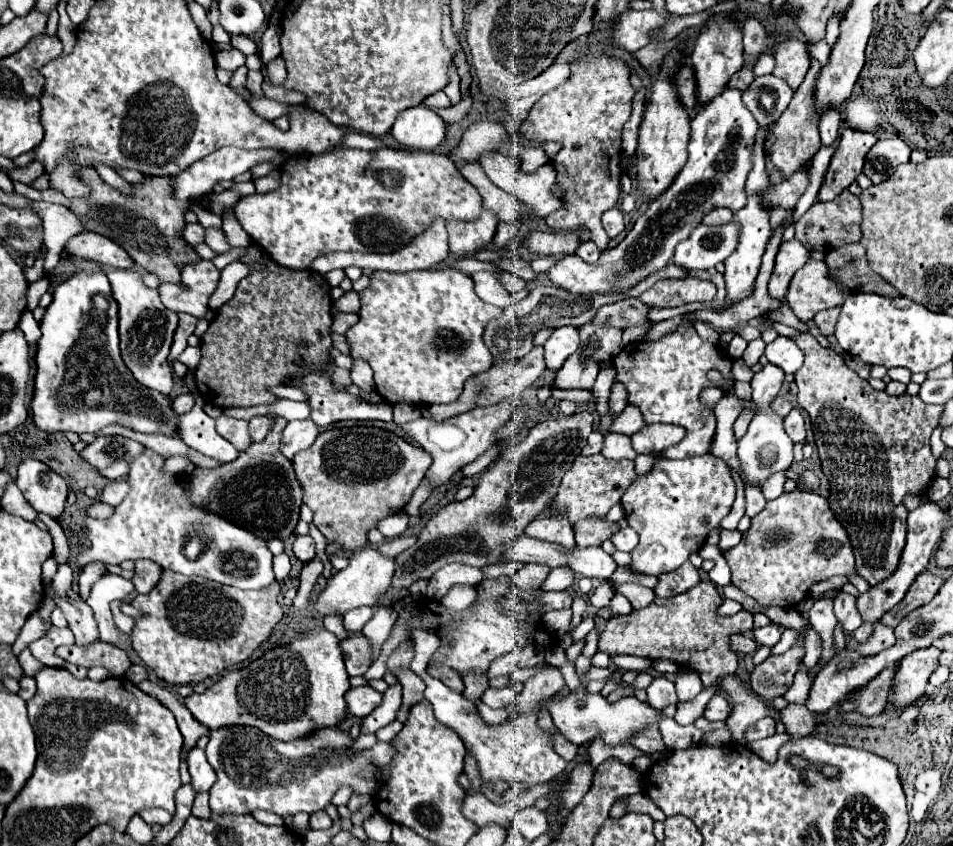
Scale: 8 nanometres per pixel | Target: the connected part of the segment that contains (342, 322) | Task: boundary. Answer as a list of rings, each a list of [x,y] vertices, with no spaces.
[[[335,313],[331,333],[345,333],[351,325],[355,325],[355,319],[357,315],[351,315],[351,313]]]

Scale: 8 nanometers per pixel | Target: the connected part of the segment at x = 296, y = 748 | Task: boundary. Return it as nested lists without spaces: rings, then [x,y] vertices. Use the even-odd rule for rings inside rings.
[[[251,727],[211,731],[211,739],[205,747],[207,761],[217,773],[217,781],[209,791],[211,811],[217,815],[243,815],[265,809],[285,817],[289,813],[315,813],[325,809],[341,785],[351,785],[355,793],[371,795],[377,789],[377,783],[357,775],[369,761],[349,761],[351,741],[349,733],[343,733],[337,727],[319,729],[307,739],[289,743],[275,741]]]

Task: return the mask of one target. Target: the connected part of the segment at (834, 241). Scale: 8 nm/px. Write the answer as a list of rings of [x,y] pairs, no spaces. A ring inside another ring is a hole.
[[[847,189],[831,203],[815,201],[811,209],[793,225],[795,239],[799,239],[809,251],[833,251],[847,243],[861,241],[861,201]]]

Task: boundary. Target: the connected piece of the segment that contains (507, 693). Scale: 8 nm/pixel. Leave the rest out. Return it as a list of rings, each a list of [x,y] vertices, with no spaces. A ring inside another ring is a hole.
[[[511,681],[509,685],[505,687],[487,687],[487,691],[481,695],[481,701],[489,707],[507,707],[515,701],[515,695],[523,691],[523,683],[519,681]]]

